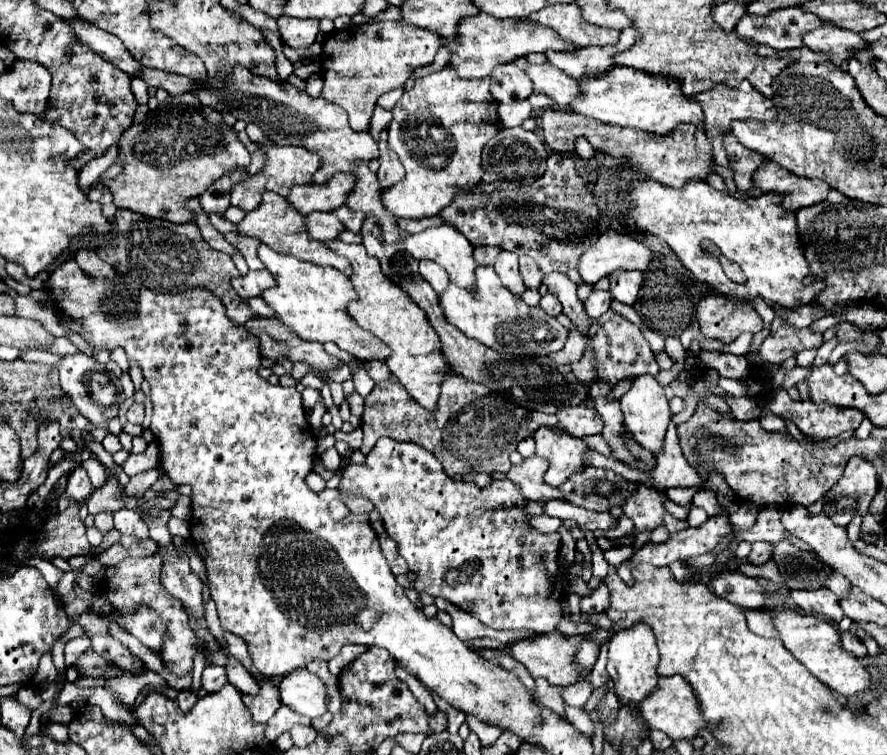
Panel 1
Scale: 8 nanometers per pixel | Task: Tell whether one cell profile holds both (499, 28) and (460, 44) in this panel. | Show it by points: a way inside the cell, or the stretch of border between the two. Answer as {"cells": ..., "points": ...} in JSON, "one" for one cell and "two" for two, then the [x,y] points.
{"cells":"one","points":[[472,49]]}

